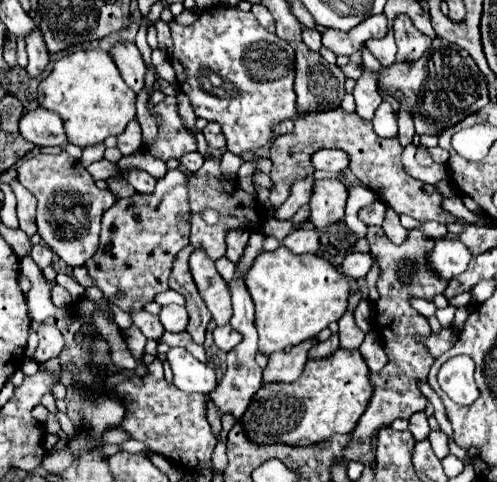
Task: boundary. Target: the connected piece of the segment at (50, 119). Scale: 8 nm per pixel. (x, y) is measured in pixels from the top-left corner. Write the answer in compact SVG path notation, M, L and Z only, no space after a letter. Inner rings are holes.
M41 106L23 114L19 132L35 146L65 146L69 142L61 116Z

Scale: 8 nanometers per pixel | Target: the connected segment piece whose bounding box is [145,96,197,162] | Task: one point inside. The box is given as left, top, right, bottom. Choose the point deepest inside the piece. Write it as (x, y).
(173, 140)

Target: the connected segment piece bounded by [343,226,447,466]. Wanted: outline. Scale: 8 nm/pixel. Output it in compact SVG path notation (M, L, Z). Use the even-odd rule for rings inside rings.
M369 226L367 240L369 240L371 256L377 258L379 270L381 270L379 280L375 284L381 298L379 302L375 302L375 310L377 310L377 332L383 336L389 364L383 366L379 372L371 374L375 392L365 414L357 422L349 444L343 448L343 458L347 462L355 460L355 462L363 462L365 466L373 466L375 464L375 452L373 452L375 432L379 432L385 426L391 426L393 420L397 418L409 420L411 414L421 412L427 406L425 396L417 388L417 380L427 380L427 372L433 364L433 356L421 342L415 340L415 336L427 336L431 328L427 318L409 306L409 298L417 296L417 298L431 300L433 296L441 294L447 288L447 282L427 264L427 256L433 250L431 246L435 244L435 240L425 236L421 230L409 230L405 242L397 246L385 236L381 226Z

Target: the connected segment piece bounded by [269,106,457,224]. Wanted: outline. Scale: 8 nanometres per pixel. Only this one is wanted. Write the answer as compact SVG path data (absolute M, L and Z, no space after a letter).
M339 106L333 110L325 110L325 112L297 114L293 122L295 122L293 132L275 138L273 148L271 148L271 162L273 162L271 180L275 182L275 188L271 190L269 200L271 200L273 208L279 208L287 200L293 182L305 178L311 172L311 168L313 168L311 156L317 150L339 148L351 156L351 164L349 164L351 172L395 212L407 214L407 216L415 218L417 222L429 222L429 220L437 220L441 224L457 222L455 216L451 216L449 212L439 208L439 194L435 192L435 188L431 184L425 184L421 180L407 176L407 172L403 170L403 164L401 164L403 148L399 146L399 140L397 138L379 140L379 136L371 128L371 122L363 120L357 112L349 114Z

